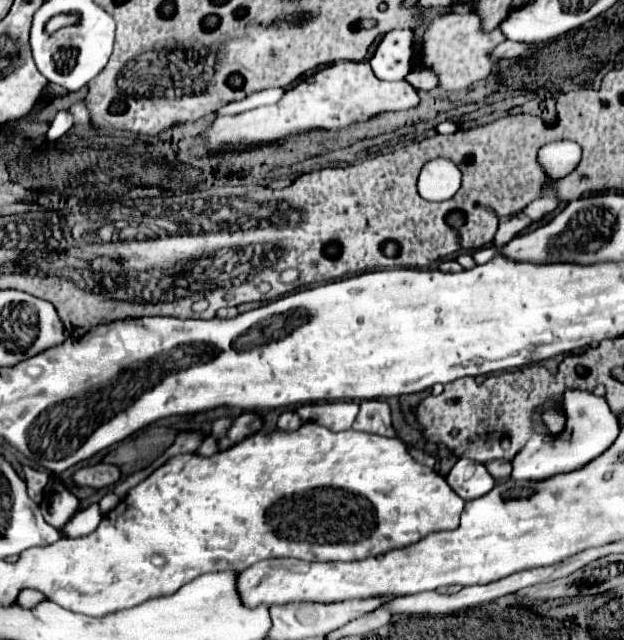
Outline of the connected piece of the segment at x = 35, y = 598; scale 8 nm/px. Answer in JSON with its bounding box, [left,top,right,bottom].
[17,590,45,608]

